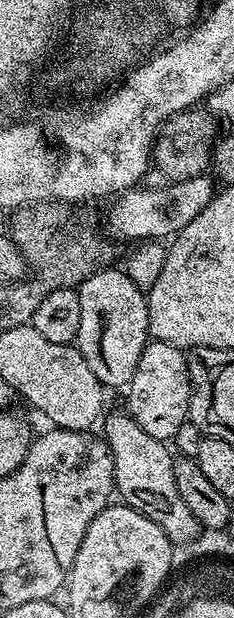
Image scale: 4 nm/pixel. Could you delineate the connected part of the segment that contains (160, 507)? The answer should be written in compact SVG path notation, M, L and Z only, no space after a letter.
M130 413L115 414L107 423L104 421L102 437L108 444L113 456L113 472L115 473L114 493L121 497L122 505L141 512L153 524L157 524L165 532L172 544L191 542L201 534L199 521L185 508L185 500L181 500L181 492L177 492L177 480L173 480L172 451L167 442L149 436L131 419Z

